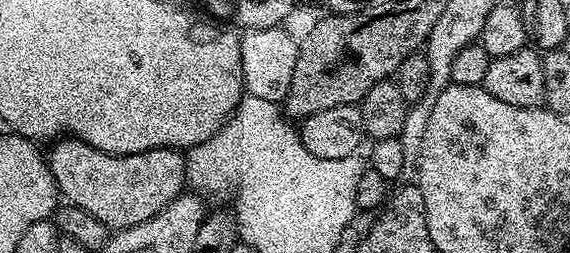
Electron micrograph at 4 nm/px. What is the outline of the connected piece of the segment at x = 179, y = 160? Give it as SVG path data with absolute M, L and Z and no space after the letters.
M77 139L55 140L49 149L50 170L59 194L69 204L88 211L88 215L96 215L111 231L152 219L186 185L186 159L176 149L149 149L117 157Z

